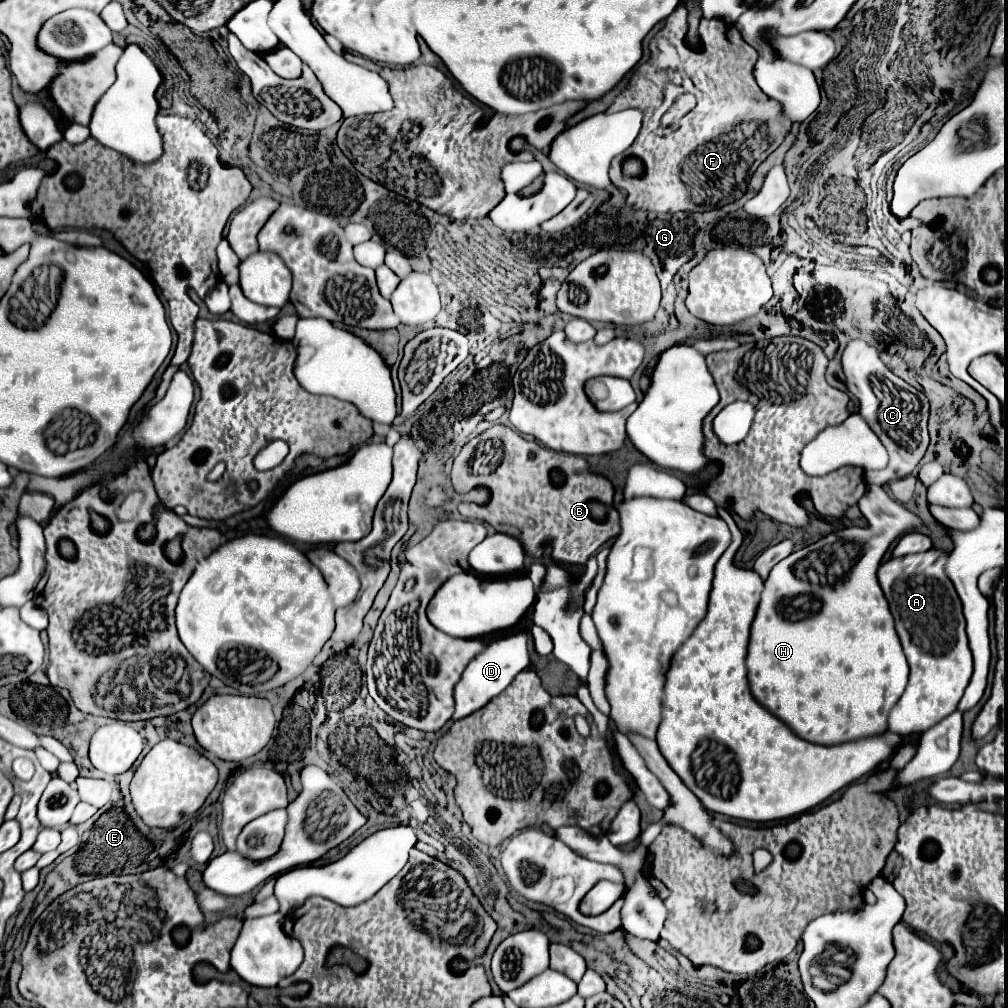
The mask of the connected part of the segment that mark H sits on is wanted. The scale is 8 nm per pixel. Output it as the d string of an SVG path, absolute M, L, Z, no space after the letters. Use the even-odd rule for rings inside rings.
M868 485L864 497L858 501L862 515L866 517L868 525L866 527L846 527L840 531L834 531L826 537L822 537L820 541L788 555L786 559L782 559L780 563L776 563L764 583L764 591L762 591L762 601L758 605L756 617L752 621L752 631L750 631L750 645L748 645L748 657L746 657L746 667L748 667L748 681L750 681L750 691L756 697L756 701L766 707L772 715L776 715L778 719L782 719L798 737L818 743L818 745L838 745L844 741L854 741L860 737L868 737L868 735L876 735L884 729L888 729L888 713L894 707L894 703L900 699L900 695L904 693L908 683L908 663L898 639L898 633L894 629L894 617L890 613L888 601L884 597L884 591L878 583L878 567L882 565L882 557L884 553L890 549L890 545L898 539L900 533L904 533L910 527L920 525L920 519L916 515L912 515L908 509L904 509L900 503L896 503L894 499L890 499L884 491L884 487L880 485ZM800 559L800 579L792 573L792 565Z

